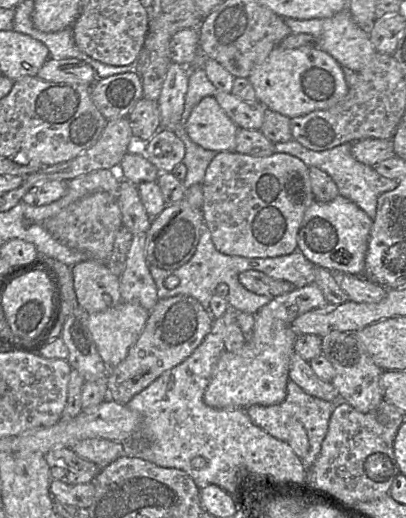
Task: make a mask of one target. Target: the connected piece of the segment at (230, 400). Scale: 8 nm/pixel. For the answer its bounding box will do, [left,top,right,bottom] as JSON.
[204,282,328,409]

